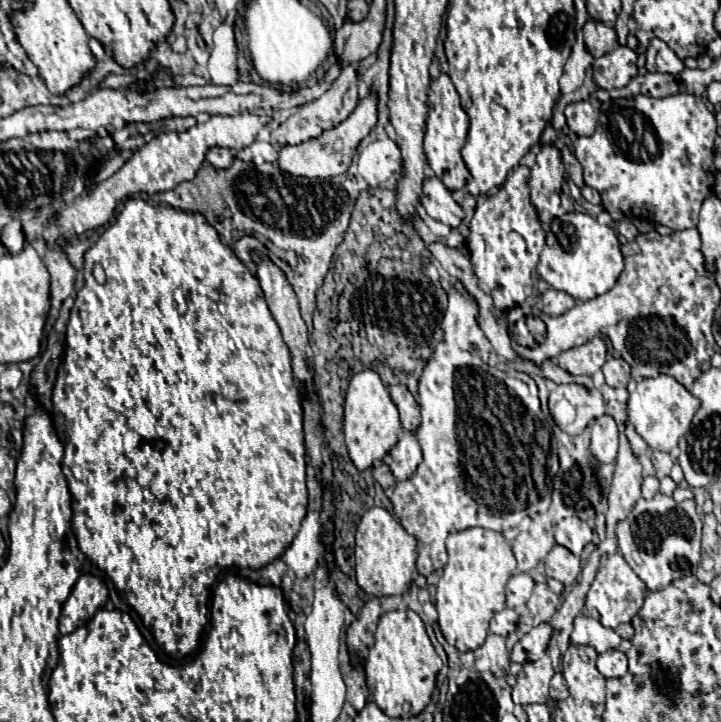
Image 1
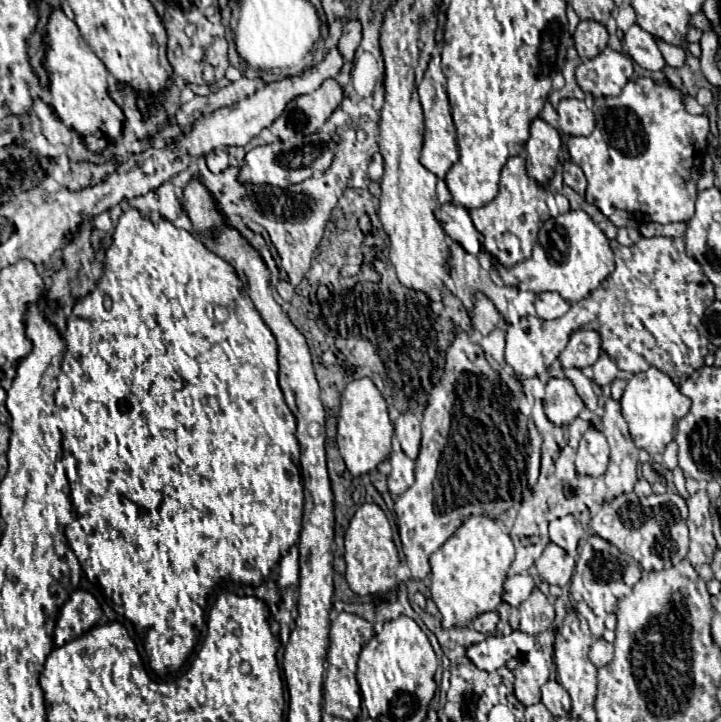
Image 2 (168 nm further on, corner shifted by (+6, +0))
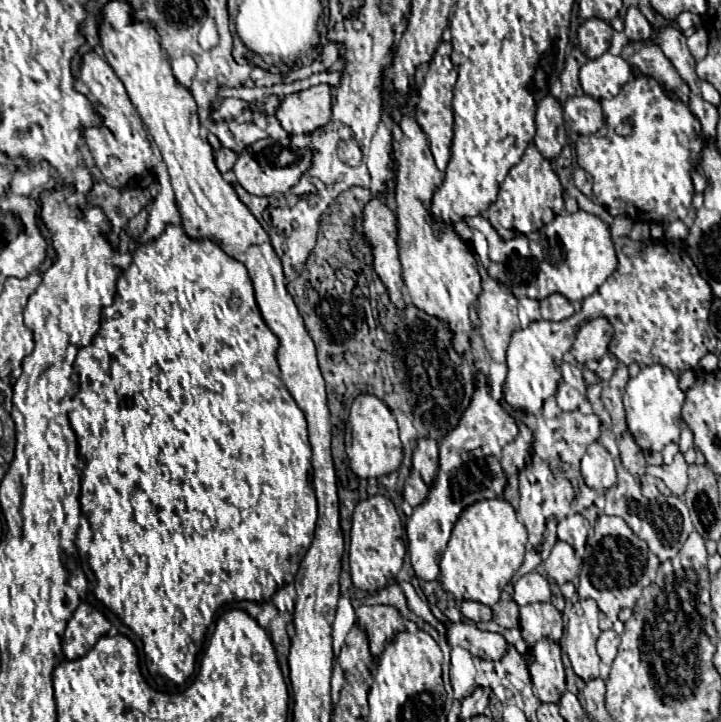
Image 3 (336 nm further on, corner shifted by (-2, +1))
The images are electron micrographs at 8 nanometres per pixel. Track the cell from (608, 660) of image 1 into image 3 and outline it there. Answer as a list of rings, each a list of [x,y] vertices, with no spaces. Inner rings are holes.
[[[605,630],[601,632],[599,640],[597,640],[597,652],[603,664],[611,666],[615,654],[617,654],[617,646],[619,646],[619,636],[613,630]]]

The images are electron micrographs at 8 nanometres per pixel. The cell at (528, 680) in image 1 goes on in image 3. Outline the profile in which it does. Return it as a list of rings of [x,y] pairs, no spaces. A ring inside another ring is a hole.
[[[547,639],[539,641],[527,650],[525,662],[531,674],[533,694],[541,702],[559,702],[559,694],[565,690],[560,645]]]

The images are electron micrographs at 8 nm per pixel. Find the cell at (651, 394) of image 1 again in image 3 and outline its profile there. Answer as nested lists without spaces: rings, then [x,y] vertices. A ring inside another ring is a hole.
[[[661,364],[643,366],[641,372],[627,382],[625,394],[623,394],[627,426],[629,426],[629,432],[635,436],[635,442],[641,446],[641,450],[661,452],[667,444],[679,440],[679,432],[681,432],[679,422],[681,422],[683,402],[685,402],[685,392],[679,388],[675,374]]]

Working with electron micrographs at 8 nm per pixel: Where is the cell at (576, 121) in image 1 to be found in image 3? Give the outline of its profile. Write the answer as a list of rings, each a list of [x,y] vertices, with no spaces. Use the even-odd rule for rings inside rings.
[[[571,96],[563,104],[563,116],[568,131],[577,134],[595,134],[603,126],[603,112],[599,100],[591,96]]]

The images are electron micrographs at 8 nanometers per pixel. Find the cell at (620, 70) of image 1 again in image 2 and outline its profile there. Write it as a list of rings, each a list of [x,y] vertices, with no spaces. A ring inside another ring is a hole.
[[[603,49],[597,57],[585,59],[577,71],[577,85],[591,93],[593,97],[613,97],[619,95],[625,83],[633,75],[631,57],[613,49]]]

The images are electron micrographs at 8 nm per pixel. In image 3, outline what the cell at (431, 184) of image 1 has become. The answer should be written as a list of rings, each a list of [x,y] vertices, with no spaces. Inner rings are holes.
[[[583,210],[575,214],[559,214],[553,218],[551,224],[543,226],[539,232],[519,236],[509,242],[503,242],[483,216],[463,218],[463,222],[473,232],[471,246],[479,254],[481,264],[487,268],[487,272],[495,280],[501,280],[511,292],[515,286],[523,286],[527,290],[527,296],[535,300],[543,300],[555,292],[563,294],[571,302],[585,300],[617,268],[617,256],[611,242],[609,226],[595,214]],[[485,232],[489,232],[487,248],[485,248]]]

